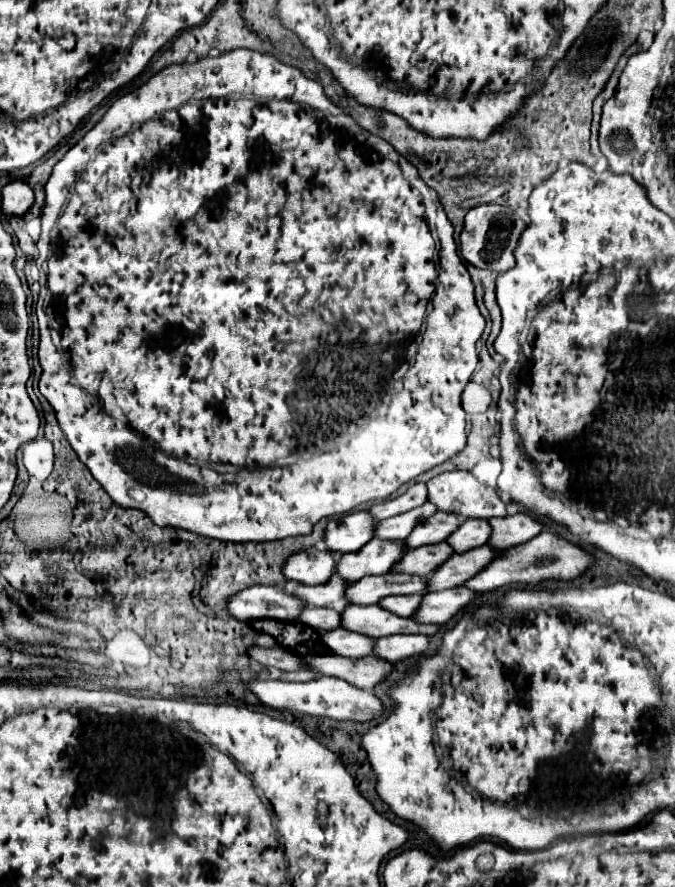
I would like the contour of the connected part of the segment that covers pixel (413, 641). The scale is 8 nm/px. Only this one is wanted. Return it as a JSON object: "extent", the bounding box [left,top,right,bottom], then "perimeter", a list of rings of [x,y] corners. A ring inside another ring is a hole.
{"extent":[372,634,428,662],"perimeter":[[[392,634],[386,638],[378,638],[374,640],[374,648],[372,654],[388,660],[388,662],[396,662],[402,658],[412,658],[412,656],[422,656],[428,648],[428,638],[420,636],[420,634]]]}

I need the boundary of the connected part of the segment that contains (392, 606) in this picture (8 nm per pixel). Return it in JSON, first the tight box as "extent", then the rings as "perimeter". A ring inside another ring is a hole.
{"extent":[378,594,422,618],"perimeter":[[[414,594],[412,596],[386,596],[378,602],[378,606],[382,606],[384,610],[388,610],[396,616],[408,618],[410,614],[414,614],[416,606],[420,606],[420,600],[422,600],[422,596],[418,596],[418,594],[416,596]]]}

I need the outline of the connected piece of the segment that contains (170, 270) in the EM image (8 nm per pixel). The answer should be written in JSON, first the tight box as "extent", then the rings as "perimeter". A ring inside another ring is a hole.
{"extent":[36,48,484,542],"perimeter":[[[236,48],[226,54],[220,54],[218,58],[200,58],[194,64],[182,62],[182,64],[166,66],[164,70],[154,74],[146,84],[128,92],[120,100],[116,100],[108,108],[108,112],[100,118],[100,122],[76,146],[72,146],[66,152],[66,156],[54,166],[54,172],[46,184],[46,206],[42,208],[42,214],[40,214],[42,232],[48,234],[48,238],[42,240],[42,244],[48,246],[46,286],[42,288],[38,306],[36,306],[36,316],[40,322],[40,348],[38,348],[38,358],[40,358],[40,366],[42,366],[40,392],[56,410],[56,418],[60,422],[60,428],[66,434],[74,452],[78,454],[80,462],[84,462],[88,466],[92,476],[102,484],[102,488],[108,492],[108,496],[118,506],[142,510],[158,526],[174,526],[174,528],[182,528],[182,530],[188,530],[192,534],[200,534],[206,538],[216,538],[216,540],[226,540],[226,542],[282,540],[288,536],[310,534],[312,526],[320,518],[334,516],[334,514],[346,514],[354,506],[364,504],[364,502],[386,500],[402,484],[406,484],[408,480],[446,462],[448,458],[452,458],[454,454],[458,454],[466,446],[466,412],[460,406],[460,394],[462,394],[464,386],[470,382],[470,376],[478,364],[478,354],[476,354],[474,346],[476,346],[476,340],[484,332],[484,318],[482,318],[482,314],[476,306],[476,300],[474,300],[474,286],[472,286],[470,274],[468,274],[462,258],[458,256],[458,248],[452,238],[452,224],[446,218],[442,204],[438,202],[438,196],[434,194],[434,190],[420,180],[414,164],[410,164],[406,158],[396,154],[394,148],[388,142],[384,142],[382,138],[378,138],[374,134],[370,134],[370,138],[364,138],[364,136],[352,132],[350,128],[360,128],[360,126],[342,108],[338,108],[336,104],[332,104],[326,98],[322,86],[316,80],[306,78],[298,68],[282,64],[278,58],[274,58],[270,54],[260,54],[260,52],[254,52],[248,48]],[[382,370],[386,370],[386,402],[382,402],[382,406],[378,406],[378,390],[382,390]],[[398,376],[404,376],[404,388],[398,396],[390,398],[390,388],[398,382]],[[80,390],[84,394],[88,394],[88,400],[94,400],[94,402],[80,402],[80,394],[82,394]],[[218,464],[238,466],[242,470],[238,470],[240,473],[219,473],[211,467],[218,466]]]}

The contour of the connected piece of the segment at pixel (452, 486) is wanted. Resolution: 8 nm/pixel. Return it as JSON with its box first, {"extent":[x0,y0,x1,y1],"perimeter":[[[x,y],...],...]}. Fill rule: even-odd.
{"extent":[426,470,506,520],"perimeter":[[[462,470],[444,472],[428,480],[426,486],[428,486],[428,500],[442,512],[452,512],[464,518],[484,518],[484,520],[492,516],[506,516],[506,504],[498,498],[496,490],[478,482],[470,472],[462,472]]]}

